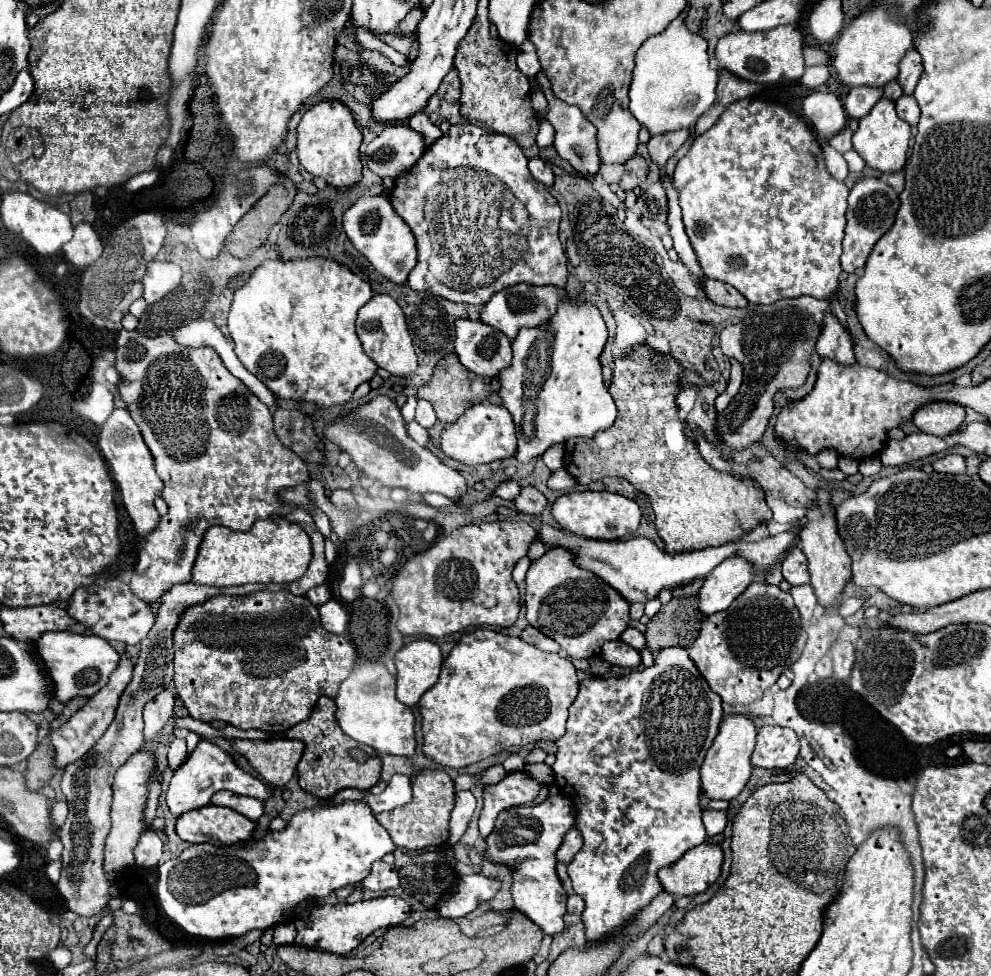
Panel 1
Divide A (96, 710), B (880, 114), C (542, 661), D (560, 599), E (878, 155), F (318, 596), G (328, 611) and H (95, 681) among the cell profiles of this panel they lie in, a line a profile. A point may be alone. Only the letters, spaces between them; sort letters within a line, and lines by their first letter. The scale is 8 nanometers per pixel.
A
B E
C
D
F
G
H

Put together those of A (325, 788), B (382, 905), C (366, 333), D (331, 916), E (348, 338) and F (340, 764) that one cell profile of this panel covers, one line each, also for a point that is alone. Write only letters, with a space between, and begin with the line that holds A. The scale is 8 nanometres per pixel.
A F
B D
C
E

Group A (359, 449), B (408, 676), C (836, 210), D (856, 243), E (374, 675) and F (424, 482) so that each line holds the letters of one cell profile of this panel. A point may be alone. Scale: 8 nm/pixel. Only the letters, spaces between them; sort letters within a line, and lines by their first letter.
A F
B
C
D
E

